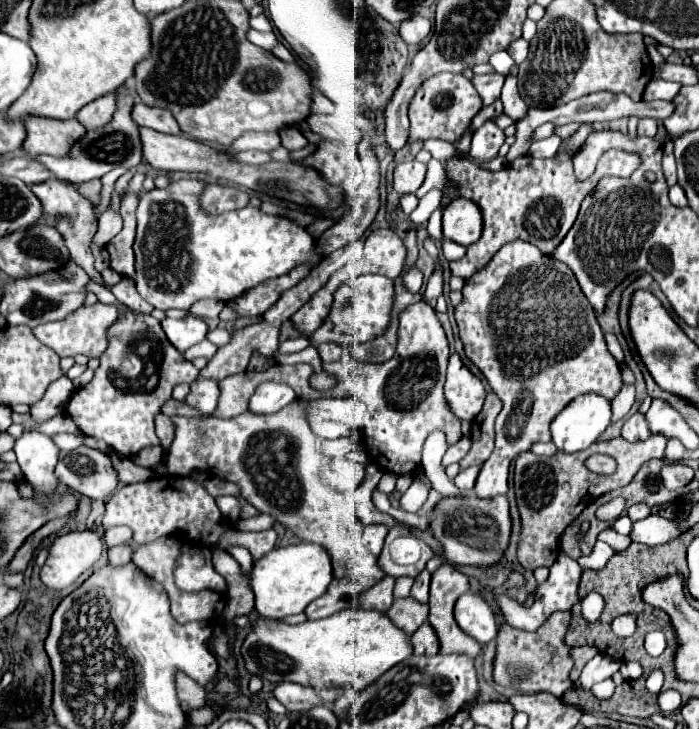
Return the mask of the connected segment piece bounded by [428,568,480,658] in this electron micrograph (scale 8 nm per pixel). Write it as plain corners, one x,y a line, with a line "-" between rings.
438,568
432,574
432,584
430,584
430,616
428,616
428,622
432,624
432,628
436,630
436,634
440,638
440,650
442,652
464,652
464,654
476,658
480,652
480,644
476,640
472,640
468,634
464,634
454,620
454,604
456,604
458,596
462,596
464,592
468,592
468,576
466,574
462,574
456,568

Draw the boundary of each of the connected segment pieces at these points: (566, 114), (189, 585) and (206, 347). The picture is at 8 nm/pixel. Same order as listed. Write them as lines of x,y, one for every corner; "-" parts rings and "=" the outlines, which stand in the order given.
596,92
596,94
588,94
584,98
572,100
568,104
556,106
556,108
530,108
528,110
528,118
518,120
516,122
515,143
510,147
506,156
507,161
512,163
515,159
528,154
530,148
530,137
532,132
544,124
544,122
554,122
554,124
570,124
570,122
608,122
608,120
620,120
620,118
630,118
630,116
638,116
638,118
654,118
654,120
664,120
672,114
672,102
664,102
664,100
654,100
654,102
634,102
624,94
612,94
612,92
=
182,544
182,556
176,566
176,584
188,592
208,588
224,594
228,590
228,584
214,570
210,558
212,554
208,548
192,548
190,544
=
202,340
202,342
194,344
192,348
188,348
188,350
184,352
184,358
186,358
186,360
194,360
194,358
198,358
198,356
212,358
212,356
216,354
216,350
218,350
218,348
216,348
210,340

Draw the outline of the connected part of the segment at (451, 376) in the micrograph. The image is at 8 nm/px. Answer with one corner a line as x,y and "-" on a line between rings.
457,353
448,361
444,394
452,412
462,420
472,420
482,410
486,398
484,383
470,372

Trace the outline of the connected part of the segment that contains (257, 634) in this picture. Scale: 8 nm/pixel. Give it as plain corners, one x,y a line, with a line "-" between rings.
346,608
330,618
306,620
290,626
278,620
258,620
254,630
242,644
242,656
250,674
262,680
298,682
314,690
322,688
354,688
364,690
374,684
394,664
412,656
410,636
392,624
378,610

